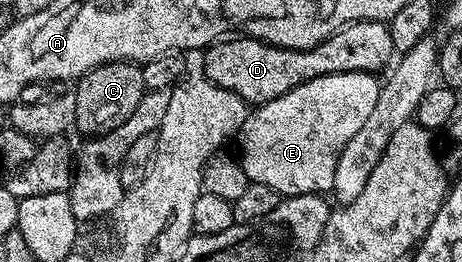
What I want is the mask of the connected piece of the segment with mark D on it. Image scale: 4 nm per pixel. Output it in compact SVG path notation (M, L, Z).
M378 21L350 22L331 34L325 42L320 42L309 50L288 50L285 46L261 42L259 38L232 36L207 47L202 57L203 77L207 81L234 92L243 102L263 104L278 96L286 96L286 92L318 76L350 72L370 74L380 72L380 69L383 71L393 61L394 51L387 25Z

